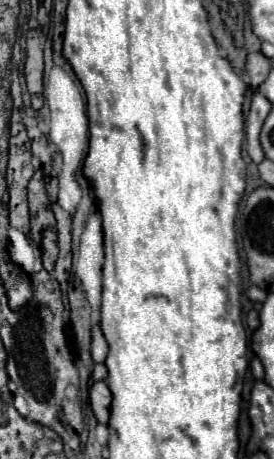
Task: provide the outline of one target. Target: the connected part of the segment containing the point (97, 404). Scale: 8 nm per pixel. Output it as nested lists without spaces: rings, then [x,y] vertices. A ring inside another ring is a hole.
[[[97,381],[91,391],[89,391],[89,397],[91,397],[91,409],[97,417],[99,423],[107,425],[109,423],[109,405],[113,401],[113,393],[109,393],[109,387],[105,381]]]

